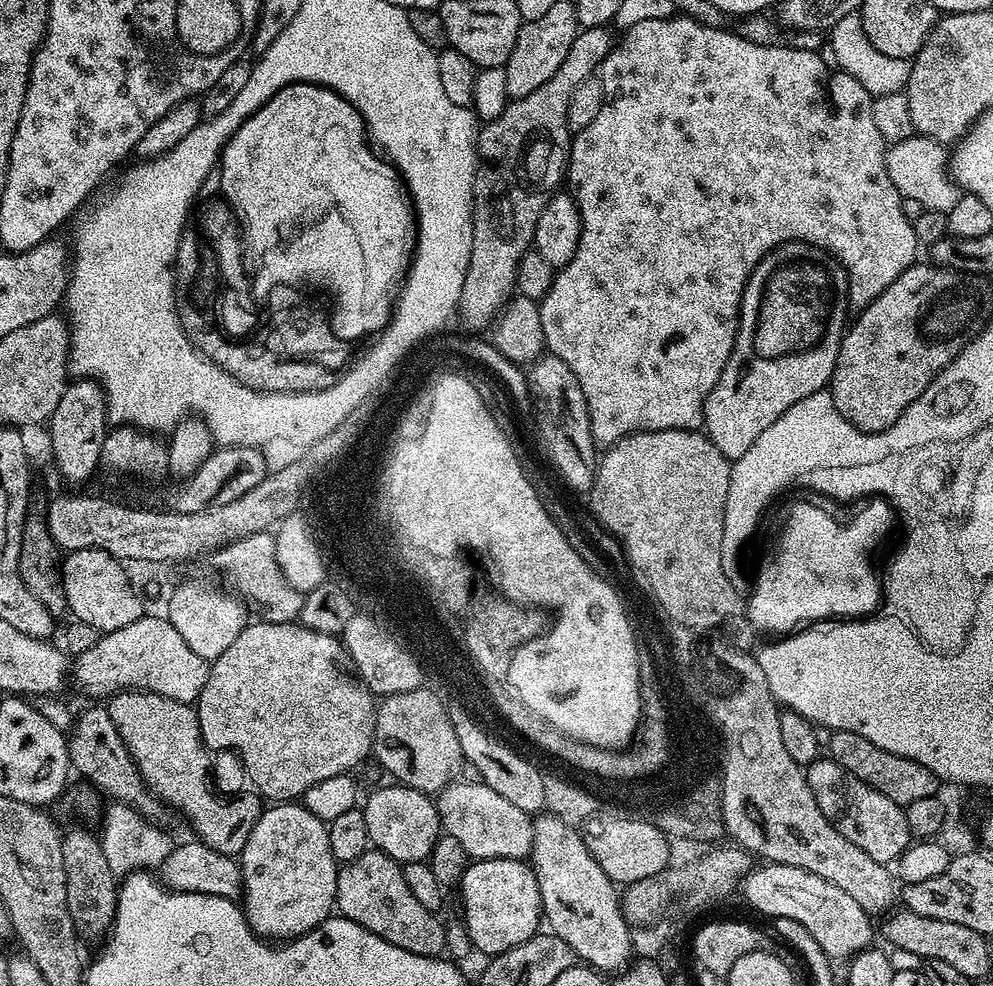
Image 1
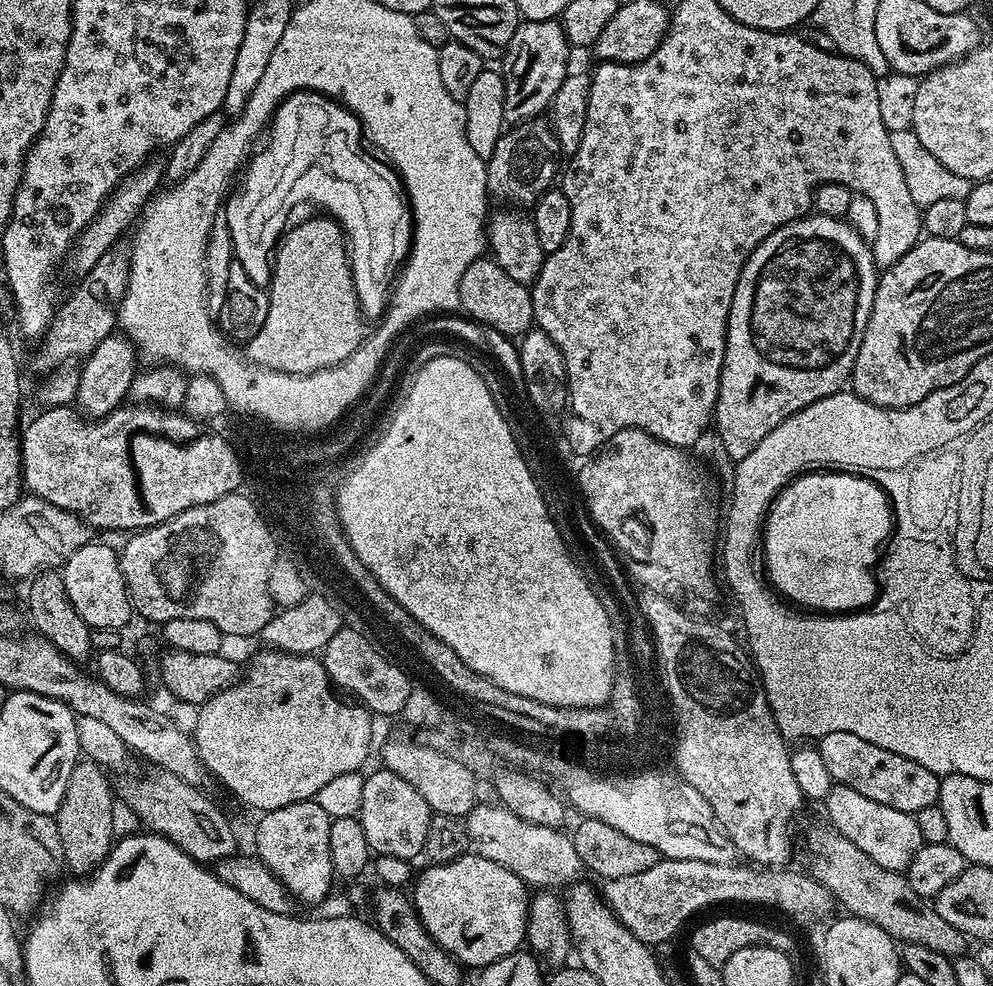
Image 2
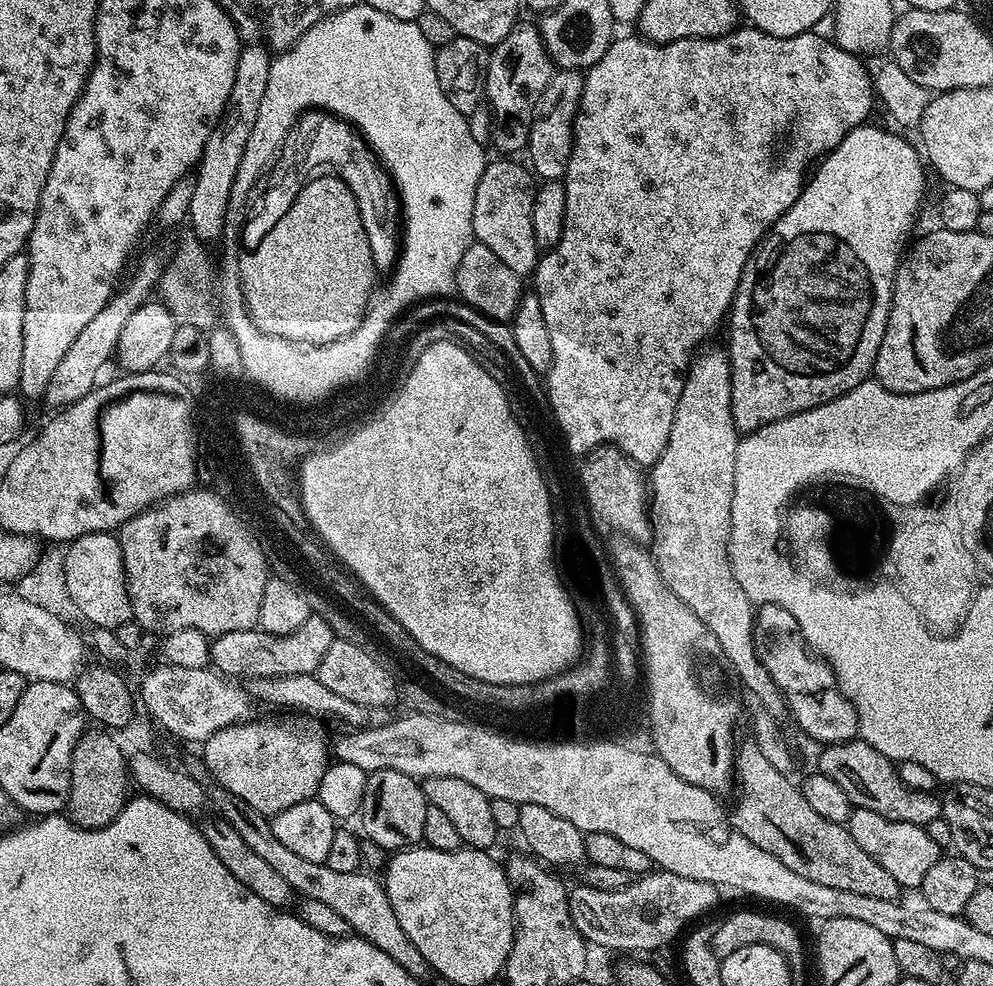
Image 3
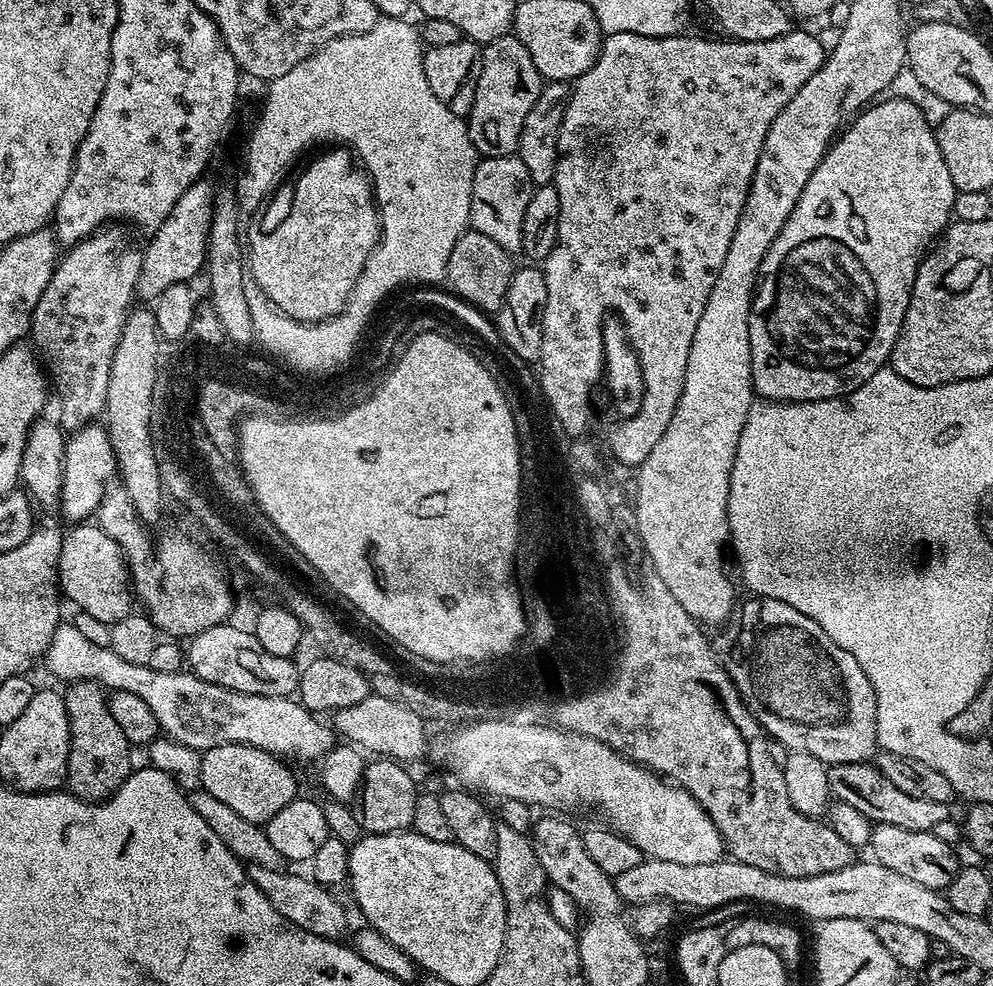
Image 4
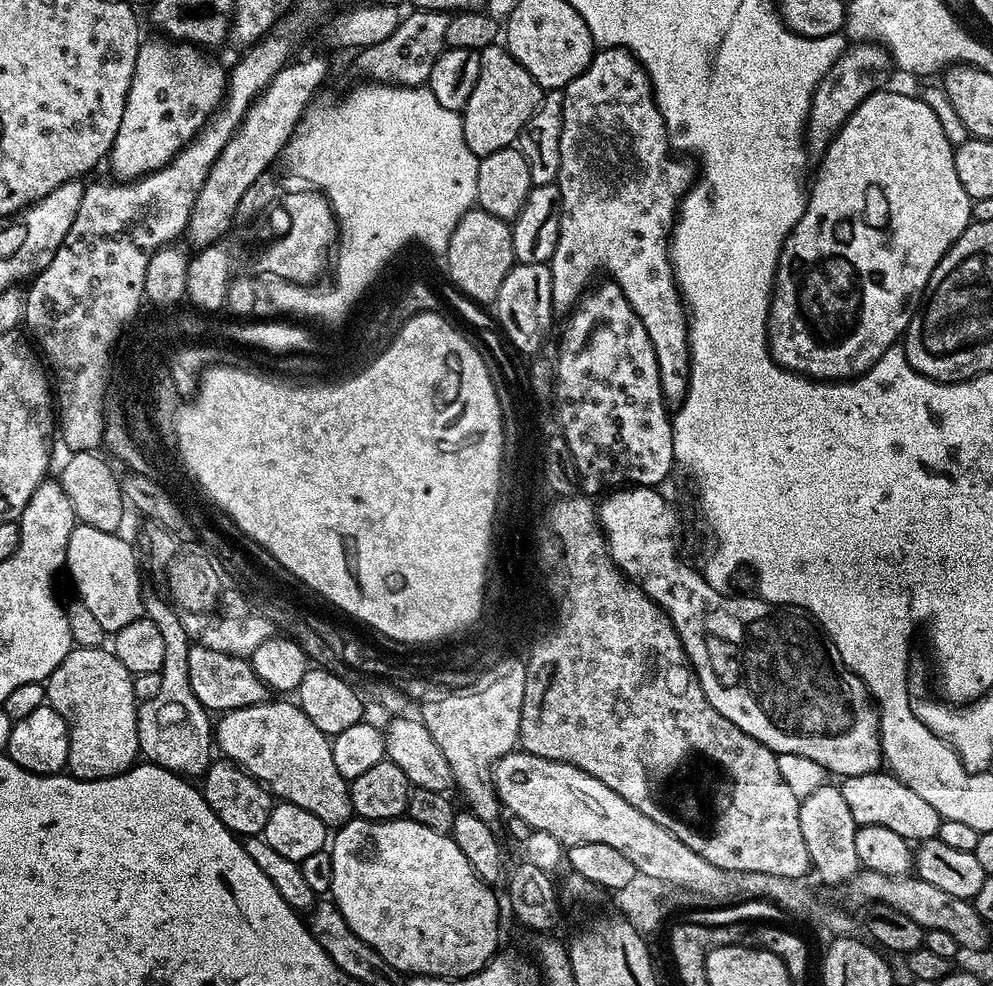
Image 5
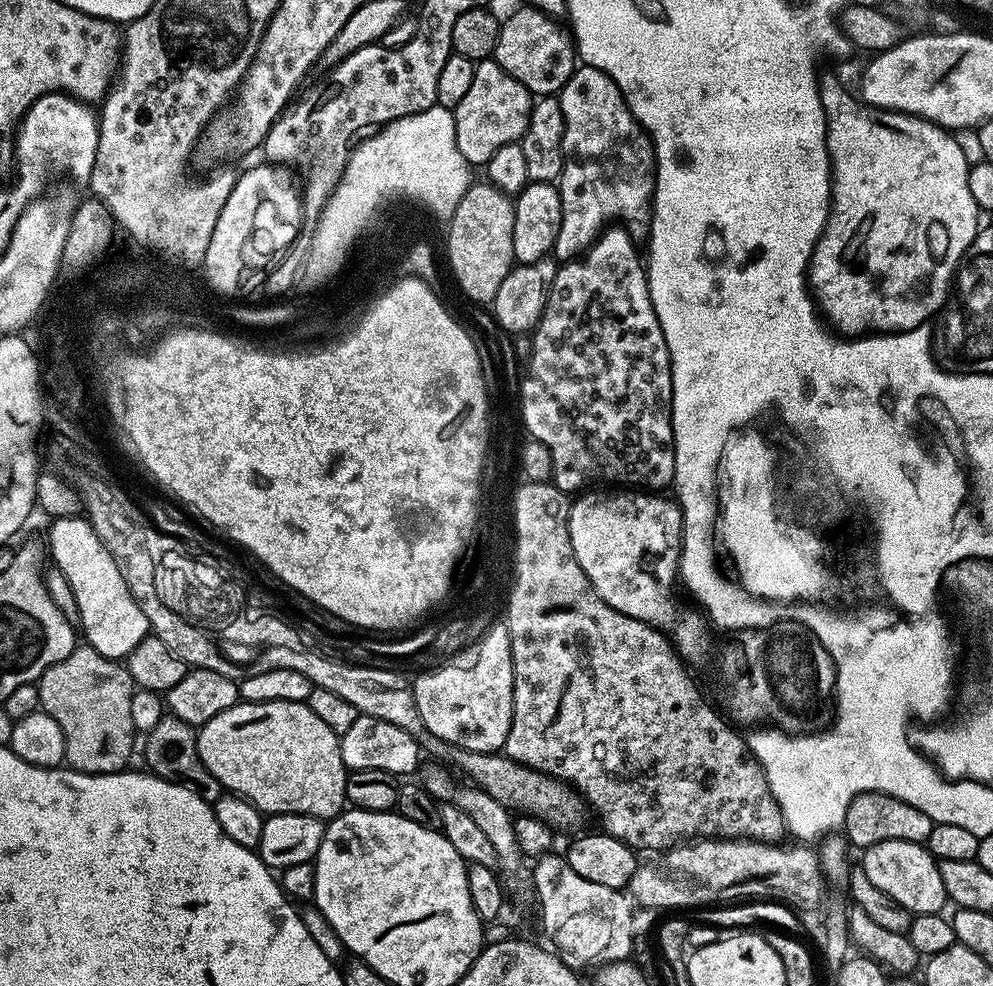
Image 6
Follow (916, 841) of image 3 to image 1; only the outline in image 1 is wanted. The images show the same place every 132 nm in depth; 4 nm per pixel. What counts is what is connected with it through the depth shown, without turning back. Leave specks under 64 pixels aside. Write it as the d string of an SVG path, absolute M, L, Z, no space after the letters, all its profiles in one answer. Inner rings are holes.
M821 758L807 765L808 785L814 794L814 802L818 802L818 810L826 814L826 818L842 834L842 838L854 842L861 850L866 850L874 862L888 866L900 859L913 843L913 836L906 826L906 814L901 805L890 802L886 794L878 794L866 782L854 778L850 770L838 766L830 758Z

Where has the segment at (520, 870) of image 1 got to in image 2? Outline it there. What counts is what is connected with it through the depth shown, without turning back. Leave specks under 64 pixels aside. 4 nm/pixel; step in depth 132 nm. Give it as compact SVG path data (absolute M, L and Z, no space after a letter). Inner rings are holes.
M475 854L425 869L415 877L410 899L430 938L453 956L457 964L481 970L525 943L530 892L518 874Z

